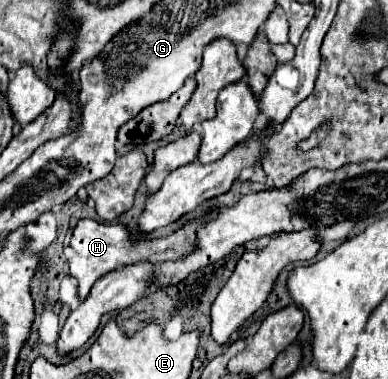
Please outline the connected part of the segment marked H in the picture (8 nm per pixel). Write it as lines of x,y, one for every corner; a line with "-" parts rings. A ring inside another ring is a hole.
202,213
196,219
190,219
188,223
180,225
176,231
168,233
166,237
156,239
140,239
140,235
134,235
128,225
124,223
100,223
94,219
82,219
78,221
70,247
74,249
74,257
68,261
68,271
72,277
78,279
78,295
80,299
86,299
90,293
94,281
98,281
104,273
128,265
132,261
178,261
190,255
196,249
196,233
200,227
206,225
208,213

